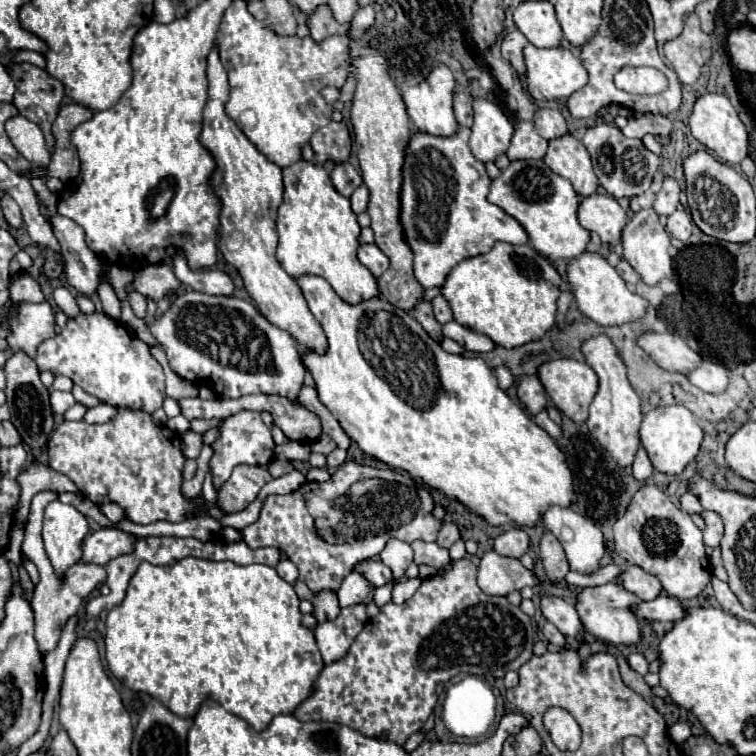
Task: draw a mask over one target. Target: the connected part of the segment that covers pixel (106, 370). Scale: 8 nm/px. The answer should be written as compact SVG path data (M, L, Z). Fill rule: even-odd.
M81 313L77 319L69 319L59 335L39 345L35 363L39 371L65 375L83 391L113 407L153 413L165 401L165 375L161 365L149 353L149 347L131 335L121 323L103 313Z

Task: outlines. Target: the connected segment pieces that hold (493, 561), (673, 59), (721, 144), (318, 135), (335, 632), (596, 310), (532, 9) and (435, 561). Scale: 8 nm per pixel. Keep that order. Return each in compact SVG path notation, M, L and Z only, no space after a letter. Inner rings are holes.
M491 549L481 557L477 583L487 595L509 595L511 591L521 591L525 585L535 587L541 581L533 571L525 569L519 559L501 557Z
M691 13L683 33L665 43L665 57L673 65L681 83L695 83L701 67L711 57L711 35L701 31L697 13Z
M705 93L695 99L691 113L689 113L689 129L691 129L691 135L699 143L703 143L707 149L715 151L715 155L729 165L739 165L741 159L747 157L747 151L749 151L747 129L741 123L741 119L733 105L729 103L729 99L719 93Z
M331 121L329 125L317 129L311 135L311 147L315 153L315 163L347 161L351 151L351 135L347 125Z
M361 603L341 609L335 621L327 621L315 627L315 639L325 665L345 657L345 653L353 643L353 637L363 629L365 621L367 621L367 613L365 613L365 605Z
M585 251L579 257L571 259L567 263L567 279L569 279L571 291L575 295L575 301L581 309L581 313L599 325L623 325L623 323L635 321L645 315L647 301L643 297L639 297L637 293L631 293L627 289L627 283L599 253Z
M525 1L515 9L513 19L517 29L535 47L559 47L563 31L557 23L555 9L549 1Z
M415 541L413 545L415 551L415 563L417 565L431 565L435 569L441 569L443 565L451 563L449 551L439 547L437 543L427 543L427 541Z

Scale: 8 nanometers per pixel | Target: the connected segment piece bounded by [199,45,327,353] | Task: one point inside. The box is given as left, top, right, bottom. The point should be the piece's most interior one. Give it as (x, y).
(249, 186)

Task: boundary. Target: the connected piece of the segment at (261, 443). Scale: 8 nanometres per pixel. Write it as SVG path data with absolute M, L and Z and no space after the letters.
M239 411L231 417L227 417L221 425L221 435L215 443L211 443L213 449L213 457L209 461L209 467L213 471L213 485L215 489L219 489L231 475L235 465L261 465L271 461L273 457L273 437L269 427L261 421L261 415L257 411Z

